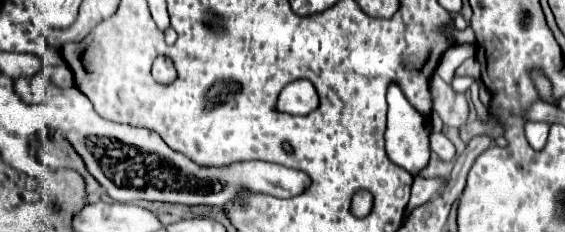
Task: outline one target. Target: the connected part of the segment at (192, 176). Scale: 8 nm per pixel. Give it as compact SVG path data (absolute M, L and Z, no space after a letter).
M56 89L48 93L48 127L60 131L72 149L84 161L88 173L104 187L110 199L120 203L132 203L138 199L166 201L180 205L224 205L240 187L256 193L268 193L274 197L300 195L310 179L306 173L288 169L266 161L246 161L230 165L228 169L200 169L194 161L188 161L182 153L176 153L160 141L158 133L148 129L136 129L100 119L94 113L92 103L78 89Z

